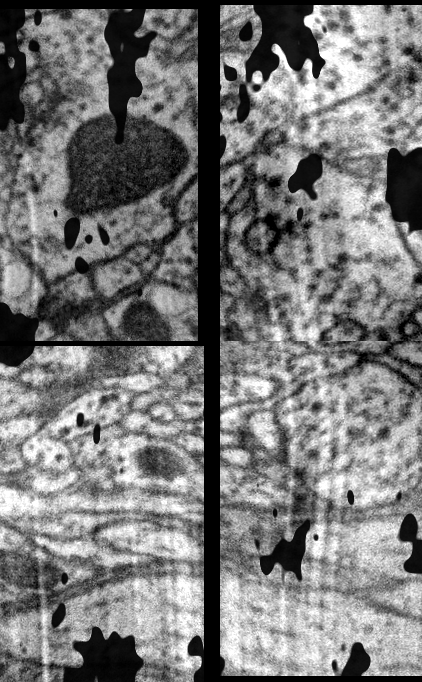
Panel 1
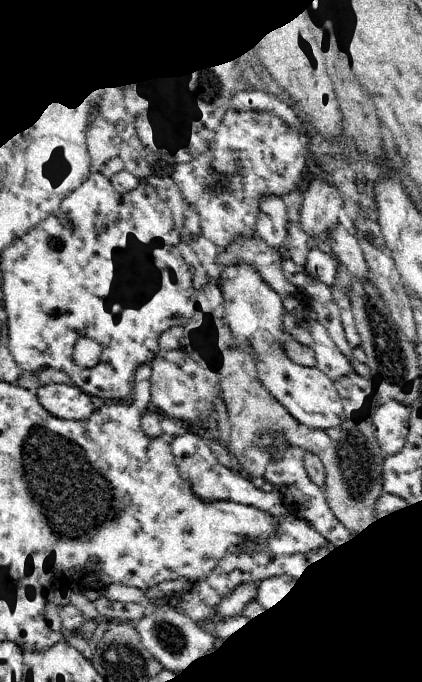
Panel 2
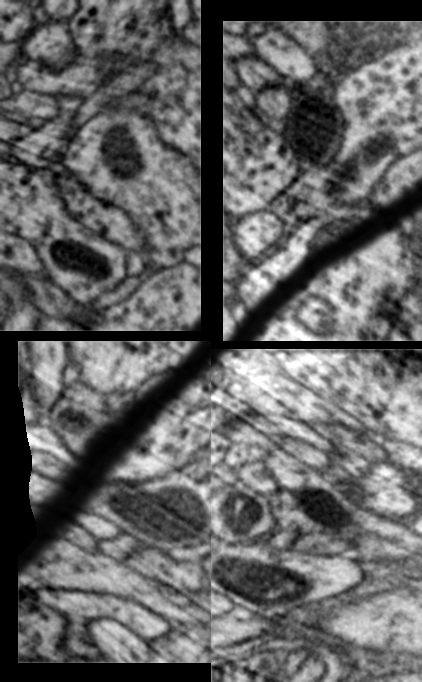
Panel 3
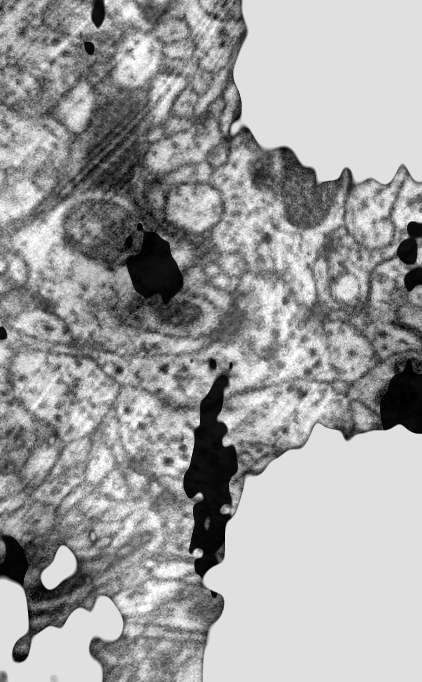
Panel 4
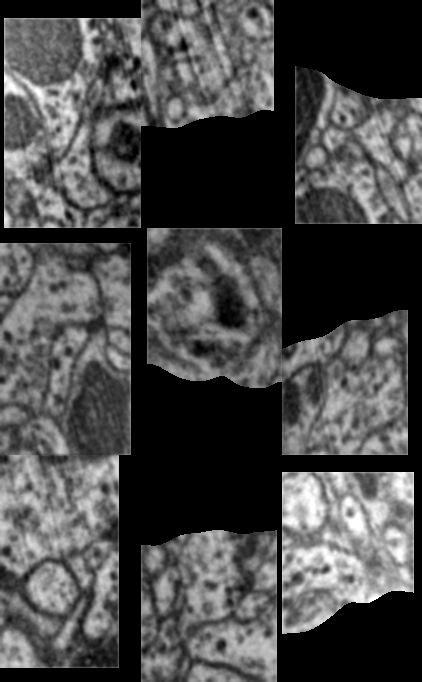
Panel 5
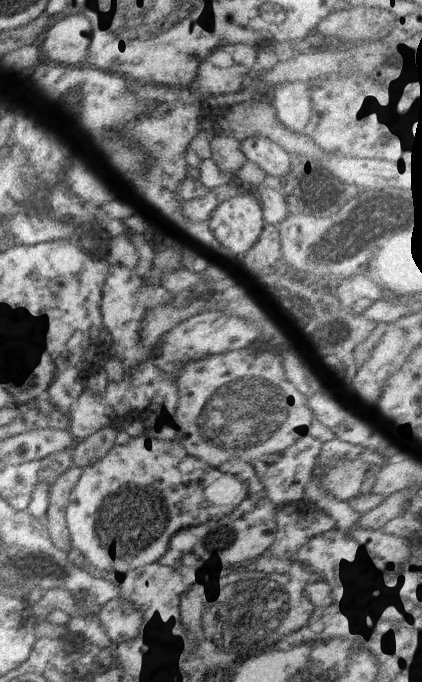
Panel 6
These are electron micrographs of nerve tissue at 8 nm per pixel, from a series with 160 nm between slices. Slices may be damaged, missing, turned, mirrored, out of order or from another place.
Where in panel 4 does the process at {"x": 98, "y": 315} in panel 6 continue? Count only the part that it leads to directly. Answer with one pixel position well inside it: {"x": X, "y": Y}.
{"x": 379, "y": 323}

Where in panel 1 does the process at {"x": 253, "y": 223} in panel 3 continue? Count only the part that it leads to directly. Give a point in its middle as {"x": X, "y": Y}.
{"x": 193, "y": 203}

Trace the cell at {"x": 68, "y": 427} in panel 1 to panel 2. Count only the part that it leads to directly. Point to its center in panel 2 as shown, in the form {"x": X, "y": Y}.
{"x": 255, "y": 312}

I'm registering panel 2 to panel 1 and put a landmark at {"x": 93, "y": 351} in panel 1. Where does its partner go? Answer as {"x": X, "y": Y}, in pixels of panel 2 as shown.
{"x": 270, "y": 435}

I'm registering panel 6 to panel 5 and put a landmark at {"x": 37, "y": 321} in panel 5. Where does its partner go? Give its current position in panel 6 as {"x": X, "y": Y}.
{"x": 205, "y": 351}

